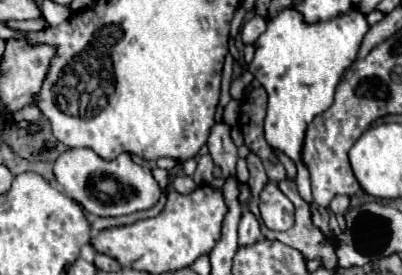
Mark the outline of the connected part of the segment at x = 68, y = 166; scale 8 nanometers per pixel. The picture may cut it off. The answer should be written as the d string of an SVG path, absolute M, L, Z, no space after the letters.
M68 149L58 155L54 163L54 175L68 197L98 217L118 217L136 211L148 211L162 195L152 173L136 165L128 153L120 153L116 159L106 161L92 153L92 149Z

